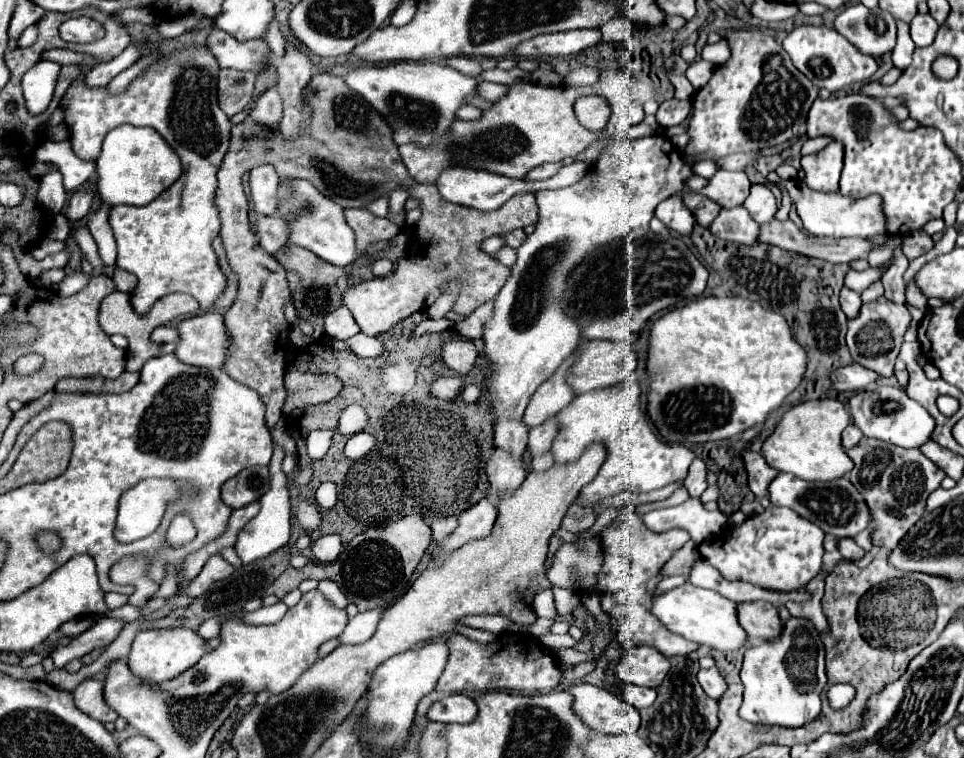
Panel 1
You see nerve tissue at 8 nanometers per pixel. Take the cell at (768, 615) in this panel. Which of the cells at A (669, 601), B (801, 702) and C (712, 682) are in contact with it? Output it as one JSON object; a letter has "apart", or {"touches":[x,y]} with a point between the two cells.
{"A":{"touches":[739,623]},"B":{"touches":[772,636]},"C":"apart"}

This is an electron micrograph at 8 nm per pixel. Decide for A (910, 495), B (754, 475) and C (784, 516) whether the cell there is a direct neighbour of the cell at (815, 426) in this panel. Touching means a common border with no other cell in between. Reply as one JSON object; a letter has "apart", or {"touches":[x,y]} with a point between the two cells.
{"A":{"touches":[851,462]},"B":{"touches":[768,462]},"C":"apart"}

